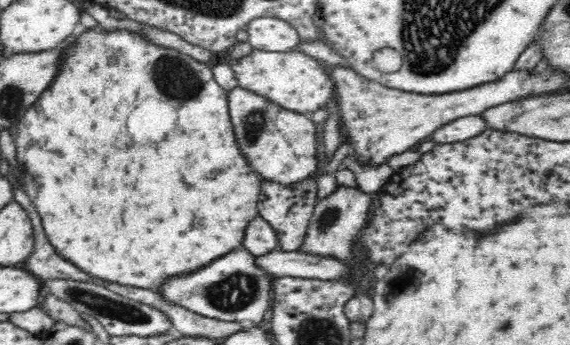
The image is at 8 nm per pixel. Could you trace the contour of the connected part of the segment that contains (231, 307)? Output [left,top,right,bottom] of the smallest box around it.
[152,250,271,324]

